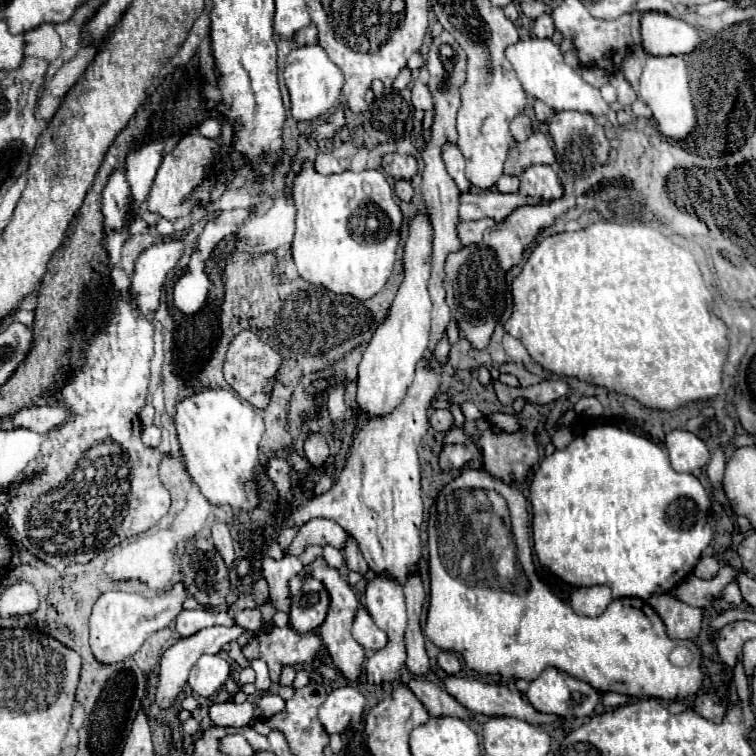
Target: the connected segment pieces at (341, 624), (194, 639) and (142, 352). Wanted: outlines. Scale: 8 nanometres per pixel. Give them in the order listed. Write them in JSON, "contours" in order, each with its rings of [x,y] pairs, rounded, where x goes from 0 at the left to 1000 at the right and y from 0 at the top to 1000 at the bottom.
{"contours":[[[[425,738],[417,741],[411,749],[406,749],[406,759],[414,762],[414,765],[419,765],[419,767],[425,767],[425,770],[430,772],[430,778],[435,780],[435,786],[438,786],[435,812],[433,812],[430,823],[425,825],[425,831],[422,831],[425,847],[427,847],[427,852],[430,852],[435,868],[438,868],[440,881],[443,881],[459,899],[470,902],[470,899],[478,894],[478,889],[480,889],[480,876],[483,876],[483,860],[480,860],[480,854],[472,852],[470,844],[464,841],[464,825],[467,825],[467,820],[470,820],[470,810],[472,810],[472,802],[475,802],[472,788],[467,786],[464,775],[451,765],[451,759],[448,759],[443,751],[435,751],[435,749],[430,746],[430,741],[425,741]]],[[[308,825],[308,828],[279,828],[279,831],[263,833],[261,839],[250,841],[250,844],[239,844],[234,852],[221,857],[216,870],[213,870],[213,886],[210,886],[210,902],[208,902],[208,929],[210,929],[210,934],[221,937],[221,934],[231,931],[234,918],[247,905],[247,894],[250,894],[253,881],[263,873],[266,865],[290,865],[295,852],[303,852],[303,849],[313,847],[319,839],[321,839],[321,831],[316,825]]],[[[231,317],[221,323],[202,323],[181,341],[176,362],[179,394],[173,397],[173,402],[155,397],[152,415],[139,431],[139,439],[131,439],[118,452],[120,458],[112,466],[115,481],[97,495],[94,505],[81,519],[65,524],[67,532],[83,529],[97,542],[97,550],[78,566],[65,571],[65,582],[54,590],[52,603],[41,608],[30,622],[33,630],[52,624],[52,632],[28,638],[25,646],[15,648],[9,661],[9,683],[22,714],[38,730],[49,733],[67,749],[120,743],[136,728],[147,728],[163,714],[197,701],[224,675],[224,651],[218,648],[208,627],[208,616],[216,603],[205,593],[197,593],[187,585],[184,542],[192,537],[192,521],[197,511],[197,476],[202,471],[202,429],[192,421],[197,413],[208,410],[218,365],[234,349],[239,336],[242,320]]]]}

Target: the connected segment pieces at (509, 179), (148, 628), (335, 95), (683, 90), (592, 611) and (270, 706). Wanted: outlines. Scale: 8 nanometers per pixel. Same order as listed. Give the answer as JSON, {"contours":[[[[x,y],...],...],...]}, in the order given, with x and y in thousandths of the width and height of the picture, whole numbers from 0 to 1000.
{"contours":[[[[665,230],[659,238],[656,247],[663,255],[680,255],[685,253],[688,238],[683,233]]],[[[234,770],[226,780],[213,783],[202,791],[189,791],[184,786],[171,786],[171,783],[157,783],[157,780],[134,786],[123,802],[123,812],[118,823],[120,828],[118,852],[126,870],[134,873],[136,878],[160,876],[171,870],[187,857],[187,852],[194,847],[197,839],[202,839],[210,831],[224,828],[234,817],[234,812],[242,807],[242,794],[247,791],[250,786],[242,770]]],[[[401,61],[385,66],[385,71],[377,79],[377,95],[374,95],[382,130],[385,130],[385,153],[398,161],[398,159],[414,159],[427,153],[433,146],[438,146],[446,132],[451,130],[454,119],[454,98],[451,93],[435,79],[430,66],[425,61]]],[[[858,74],[848,98],[845,114],[848,132],[861,143],[869,169],[877,180],[890,185],[903,185],[919,169],[919,143],[914,135],[911,98],[903,74]]],[[[782,775],[782,778],[763,778],[755,786],[755,804],[761,812],[771,815],[792,815],[808,796],[808,778],[806,775]]],[[[348,918],[340,926],[340,934],[343,934],[348,950],[356,950],[356,947],[361,947],[361,944],[366,944],[366,942],[372,942],[377,937],[377,926],[372,921],[366,921],[366,918]]]]}

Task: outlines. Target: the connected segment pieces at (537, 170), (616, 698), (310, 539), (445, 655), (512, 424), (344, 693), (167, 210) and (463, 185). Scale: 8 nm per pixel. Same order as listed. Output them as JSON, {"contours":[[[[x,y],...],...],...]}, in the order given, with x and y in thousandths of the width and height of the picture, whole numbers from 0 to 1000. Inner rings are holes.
{"contours":[[[[702,220],[689,233],[689,257],[716,265],[737,265],[745,259],[745,246],[739,233],[729,220]]],[[[806,915],[806,918],[798,918],[798,926],[795,926],[795,929],[798,929],[800,937],[813,937],[813,934],[824,934],[824,931],[829,931],[832,923],[824,921],[824,918]]],[[[417,685],[417,688],[409,688],[403,696],[398,696],[390,714],[380,725],[380,733],[398,735],[401,728],[411,720],[419,720],[419,722],[438,720],[443,725],[456,725],[456,714],[459,714],[459,704],[446,690],[433,685]]],[[[583,862],[583,865],[578,868],[578,876],[581,876],[581,881],[583,881],[591,892],[604,892],[604,889],[610,886],[610,876],[607,876],[604,865],[599,865],[599,862]]],[[[649,548],[652,561],[660,569],[687,569],[687,550],[684,548]]],[[[467,907],[443,910],[422,937],[422,955],[427,958],[430,968],[448,971],[462,958],[478,952],[480,934],[483,923],[472,910]]],[[[247,177],[237,185],[237,190],[216,209],[205,241],[200,246],[197,262],[194,262],[194,272],[200,280],[216,286],[218,291],[234,291],[242,286],[255,283],[258,278],[263,278],[269,270],[263,265],[253,262],[253,254],[274,235],[279,235],[282,230],[282,217],[290,212],[290,206],[284,204],[284,198],[290,196],[290,190],[284,185],[276,185],[266,177]]],[[[591,190],[586,196],[586,214],[589,214],[589,222],[591,222],[594,233],[607,246],[607,251],[618,254],[623,249],[623,241],[615,235],[615,209],[607,201],[607,196],[599,193],[599,190]]]]}

